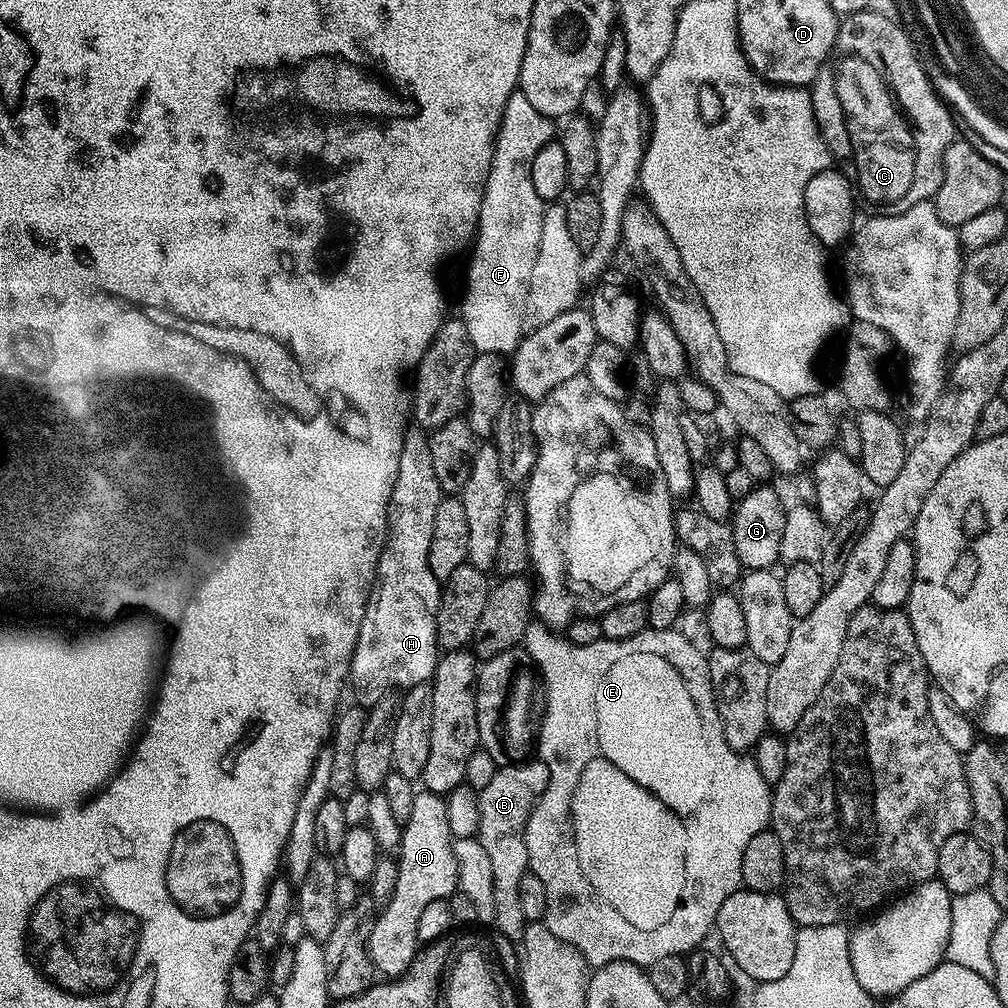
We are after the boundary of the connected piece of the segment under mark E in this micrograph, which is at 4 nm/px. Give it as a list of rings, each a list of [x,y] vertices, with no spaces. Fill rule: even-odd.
[[[539,622],[528,625],[522,647],[528,652],[529,661],[540,667],[538,676],[543,687],[543,715],[539,724],[538,756],[550,770],[550,782],[532,809],[524,831],[528,867],[534,875],[542,878],[542,887],[546,889],[546,914],[542,923],[548,927],[550,934],[554,934],[554,938],[577,948],[589,966],[619,960],[647,966],[658,962],[658,958],[695,952],[705,943],[708,931],[713,931],[722,902],[726,902],[730,894],[741,891],[742,854],[750,838],[765,831],[772,818],[772,788],[766,778],[758,774],[758,766],[751,755],[734,751],[722,734],[716,696],[708,681],[706,656],[694,650],[694,646],[675,630],[653,628],[625,640],[601,638],[589,644],[573,644]]]

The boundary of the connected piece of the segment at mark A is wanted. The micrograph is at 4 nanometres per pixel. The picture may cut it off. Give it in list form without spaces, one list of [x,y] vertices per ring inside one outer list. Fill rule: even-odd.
[[[427,790],[417,791],[414,798],[414,807],[410,809],[410,818],[402,825],[400,836],[400,856],[398,855],[398,886],[394,886],[394,894],[387,904],[379,909],[374,926],[370,930],[368,939],[368,957],[372,960],[373,969],[380,972],[381,977],[395,978],[401,976],[408,969],[410,962],[418,951],[418,918],[422,909],[430,902],[447,900],[457,891],[458,862],[454,862],[453,838],[450,834],[450,825],[446,819],[446,802],[444,796],[438,792]]]

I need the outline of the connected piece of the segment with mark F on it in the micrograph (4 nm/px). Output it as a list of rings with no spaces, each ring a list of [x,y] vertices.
[[[515,91],[506,102],[500,127],[496,129],[496,145],[490,162],[490,174],[484,187],[484,201],[476,223],[472,257],[468,260],[468,285],[460,304],[459,319],[470,334],[470,342],[477,353],[489,352],[507,357],[526,335],[528,294],[532,271],[542,242],[542,222],[546,202],[534,191],[530,166],[534,154],[554,138],[553,117],[542,114],[526,98]]]

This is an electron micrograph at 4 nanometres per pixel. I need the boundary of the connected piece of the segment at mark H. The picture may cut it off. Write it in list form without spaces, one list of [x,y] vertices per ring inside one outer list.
[[[419,426],[409,427],[402,442],[402,458],[398,458],[398,478],[394,482],[388,503],[388,537],[376,567],[376,582],[368,595],[364,621],[352,655],[350,692],[356,695],[355,703],[369,710],[393,690],[407,690],[416,684],[427,684],[436,672],[436,661],[442,649],[436,642],[436,615],[440,605],[442,582],[430,570],[430,538],[434,538],[434,518],[442,493],[438,477],[434,475],[434,461],[430,458],[429,433]]]

